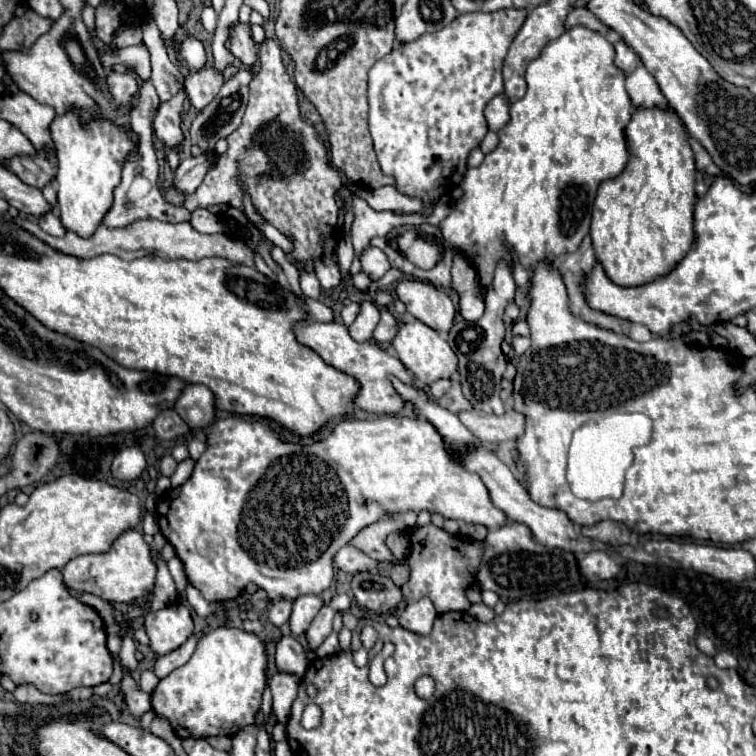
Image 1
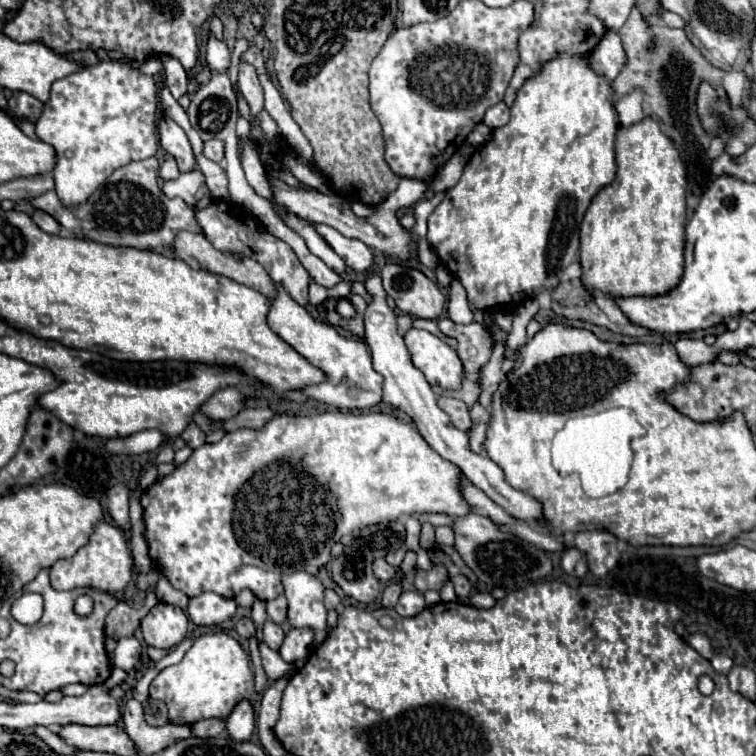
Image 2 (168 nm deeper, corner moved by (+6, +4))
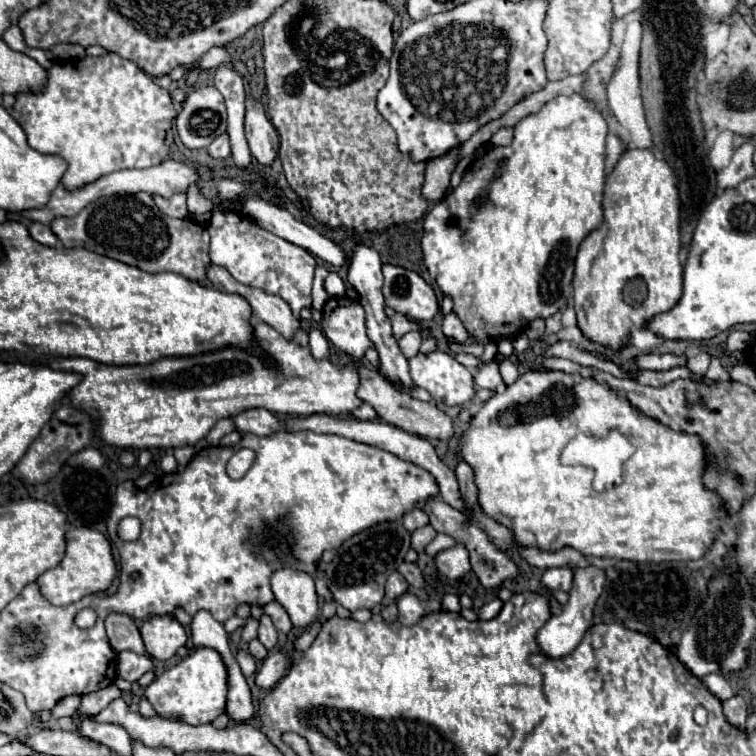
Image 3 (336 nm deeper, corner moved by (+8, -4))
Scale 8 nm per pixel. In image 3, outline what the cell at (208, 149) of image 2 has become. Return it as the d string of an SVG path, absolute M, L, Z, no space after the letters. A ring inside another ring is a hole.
M228 133L218 135L218 137L212 141L212 145L208 147L208 153L210 153L212 157L220 157L220 159L230 157L230 139L228 139Z

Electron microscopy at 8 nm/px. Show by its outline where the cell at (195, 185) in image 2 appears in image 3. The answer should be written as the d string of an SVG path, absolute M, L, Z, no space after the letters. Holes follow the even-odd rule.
M156 195L154 197L154 203L168 217L188 217L188 211L186 211L186 195L174 195L172 199L160 199L160 195Z

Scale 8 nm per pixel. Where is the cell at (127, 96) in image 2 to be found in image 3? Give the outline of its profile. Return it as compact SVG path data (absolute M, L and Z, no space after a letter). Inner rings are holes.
M106 53L100 57L56 61L46 71L46 85L40 91L16 95L12 117L24 129L32 149L54 153L68 161L68 171L62 177L64 187L80 187L80 183L92 183L92 179L118 169L144 169L162 163L170 153L168 135L172 133L176 109L168 89L158 87L134 61L116 53Z

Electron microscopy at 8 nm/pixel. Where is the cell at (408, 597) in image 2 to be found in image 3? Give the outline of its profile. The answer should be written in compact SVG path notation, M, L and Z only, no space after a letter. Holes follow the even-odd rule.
M404 593L398 599L398 611L400 611L398 621L404 623L406 627L416 625L426 615L424 613L424 607L422 607L422 601L416 595L412 595L412 593Z

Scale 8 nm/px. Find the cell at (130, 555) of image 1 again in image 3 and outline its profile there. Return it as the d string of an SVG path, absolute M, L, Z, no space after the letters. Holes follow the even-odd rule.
M72 527L66 531L66 553L64 559L54 567L44 571L36 585L40 593L52 603L52 605L70 605L86 595L106 591L112 579L116 577L116 563L112 557L112 547L108 539L88 527Z

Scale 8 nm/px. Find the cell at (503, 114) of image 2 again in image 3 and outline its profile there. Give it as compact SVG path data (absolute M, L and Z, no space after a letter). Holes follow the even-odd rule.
M502 127L498 133L492 135L492 145L510 145L514 137L514 129L512 127Z

